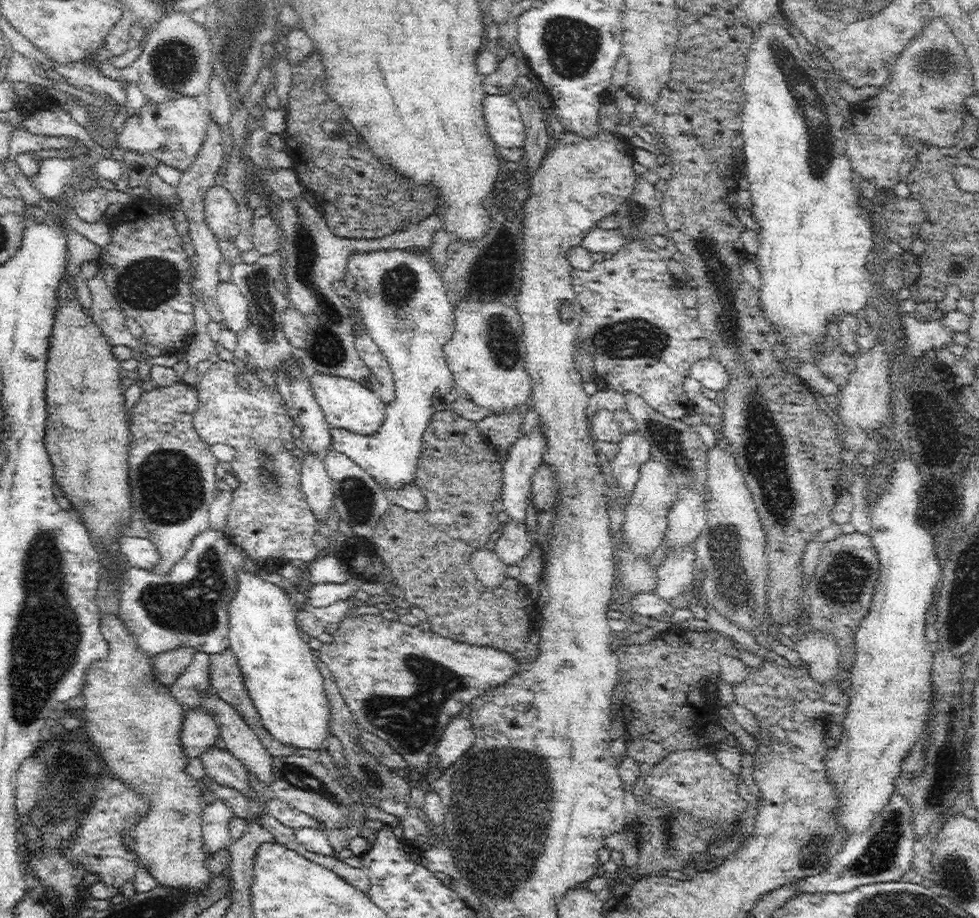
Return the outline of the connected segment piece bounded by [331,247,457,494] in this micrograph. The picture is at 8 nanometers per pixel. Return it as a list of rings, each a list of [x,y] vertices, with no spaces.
[[[412,247],[404,250],[353,252],[348,255],[347,260],[347,270],[350,270],[357,280],[356,297],[359,300],[357,309],[362,314],[362,324],[392,367],[396,400],[387,406],[382,430],[376,436],[360,436],[331,428],[333,447],[354,460],[385,494],[388,491],[403,491],[404,488],[408,489],[415,484],[422,453],[423,434],[432,414],[449,409],[450,404],[457,399],[457,395],[452,392],[454,388],[452,371],[445,363],[443,355],[443,346],[450,340],[455,326],[455,304],[444,285],[443,273],[438,270],[438,262],[430,249]]]

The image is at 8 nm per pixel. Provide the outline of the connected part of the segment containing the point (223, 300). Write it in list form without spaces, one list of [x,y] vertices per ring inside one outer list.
[[[218,279],[217,301],[224,315],[224,323],[230,330],[242,330],[247,325],[248,305],[238,285]]]

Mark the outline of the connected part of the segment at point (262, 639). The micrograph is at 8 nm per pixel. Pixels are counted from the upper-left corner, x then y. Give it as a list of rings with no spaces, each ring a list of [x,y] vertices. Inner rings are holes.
[[[242,568],[240,573],[240,591],[231,610],[231,632],[229,647],[236,655],[239,664],[244,690],[248,693],[262,726],[281,747],[295,748],[304,754],[315,756],[328,752],[332,731],[332,703],[328,699],[324,686],[324,677],[316,667],[312,649],[300,635],[294,623],[298,606],[290,599],[285,590],[258,577],[246,574]]]

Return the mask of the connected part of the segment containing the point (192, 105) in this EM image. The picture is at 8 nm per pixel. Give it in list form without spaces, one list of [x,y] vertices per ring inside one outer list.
[[[186,96],[164,104],[148,101],[141,109],[140,122],[129,120],[118,135],[116,145],[132,151],[147,152],[180,174],[188,172],[194,166],[206,138],[210,124],[208,110],[201,109],[196,99],[189,99]]]

